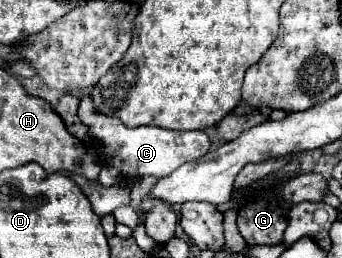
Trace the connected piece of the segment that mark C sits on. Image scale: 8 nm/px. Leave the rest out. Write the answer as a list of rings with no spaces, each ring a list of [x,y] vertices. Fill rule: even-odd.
[[[84,96],[80,100],[78,118],[82,124],[88,126],[88,134],[100,142],[104,164],[106,164],[106,160],[114,162],[124,180],[138,180],[146,174],[156,176],[156,178],[166,178],[176,168],[180,168],[184,162],[196,160],[196,158],[204,156],[204,152],[210,150],[210,138],[206,136],[206,132],[200,132],[200,130],[176,132],[176,130],[166,130],[160,126],[128,128],[122,124],[122,120],[96,112],[94,100],[90,96]]]

